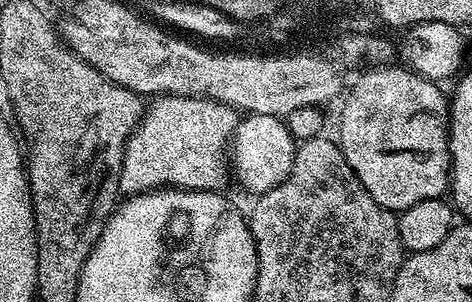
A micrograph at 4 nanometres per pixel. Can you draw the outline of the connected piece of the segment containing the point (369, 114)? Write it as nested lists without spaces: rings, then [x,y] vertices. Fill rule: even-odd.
[[[411,69],[404,73],[388,71],[385,74],[369,72],[351,101],[341,105],[337,141],[349,168],[357,172],[361,184],[386,210],[401,212],[421,200],[441,198],[448,193],[451,181],[451,136],[449,133],[449,98],[438,90],[436,83],[415,74]]]

